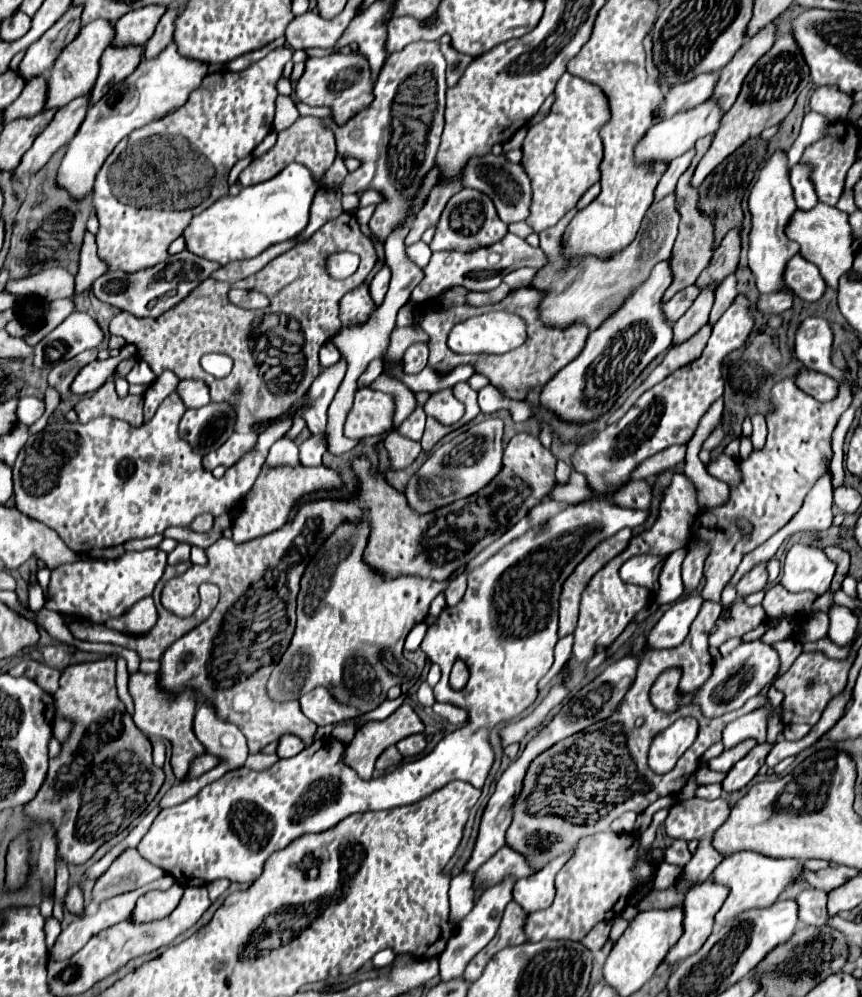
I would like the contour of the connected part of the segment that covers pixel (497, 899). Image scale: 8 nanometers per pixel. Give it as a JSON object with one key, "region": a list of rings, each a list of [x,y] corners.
{"region":[[[504,879],[502,883],[498,883],[496,887],[490,887],[490,891],[486,889],[484,895],[478,897],[474,909],[462,919],[462,923],[456,927],[452,939],[448,941],[444,953],[440,955],[440,977],[442,981],[448,981],[448,979],[454,979],[454,977],[460,977],[466,969],[466,965],[470,963],[470,959],[474,955],[478,955],[478,951],[482,947],[486,947],[492,937],[496,935],[498,931],[498,925],[500,925],[500,919],[502,919],[502,913],[506,909],[506,905],[512,901],[512,885],[514,885],[514,879]]]}

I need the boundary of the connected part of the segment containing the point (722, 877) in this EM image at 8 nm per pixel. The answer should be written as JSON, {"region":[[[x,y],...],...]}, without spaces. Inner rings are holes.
{"region":[[[740,851],[740,853],[726,855],[724,861],[720,863],[720,867],[716,867],[716,871],[712,873],[714,883],[730,887],[728,899],[716,913],[716,925],[724,927],[736,915],[748,911],[748,909],[772,905],[778,899],[778,895],[796,879],[800,869],[802,869],[802,865],[796,859],[772,859],[772,857],[754,853],[754,851]]]}

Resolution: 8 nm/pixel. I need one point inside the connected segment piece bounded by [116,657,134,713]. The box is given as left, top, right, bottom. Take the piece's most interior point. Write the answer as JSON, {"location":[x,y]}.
{"location":[121,667]}

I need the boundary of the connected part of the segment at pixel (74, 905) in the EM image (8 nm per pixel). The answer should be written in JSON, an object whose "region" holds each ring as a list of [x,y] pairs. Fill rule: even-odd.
{"region":[[[70,887],[68,889],[68,893],[66,893],[66,909],[72,915],[84,917],[84,903],[82,903],[82,891],[80,891],[80,887]]]}

